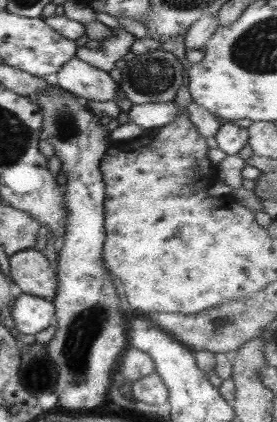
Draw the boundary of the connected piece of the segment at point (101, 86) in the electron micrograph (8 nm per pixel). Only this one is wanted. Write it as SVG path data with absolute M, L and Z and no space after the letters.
M76 56L71 57L53 76L55 86L88 101L111 101L116 84L108 73L89 66Z

